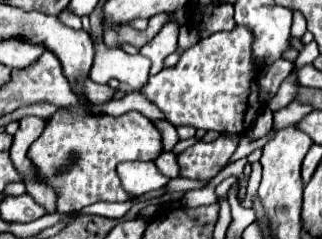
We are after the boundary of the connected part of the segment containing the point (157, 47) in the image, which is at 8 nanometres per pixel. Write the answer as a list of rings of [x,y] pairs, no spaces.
[[[170,21],[162,27],[162,31],[146,45],[140,49],[140,55],[152,59],[150,75],[156,75],[164,67],[164,59],[178,49],[178,29],[180,25]]]

